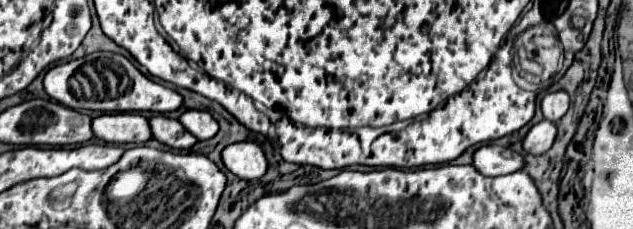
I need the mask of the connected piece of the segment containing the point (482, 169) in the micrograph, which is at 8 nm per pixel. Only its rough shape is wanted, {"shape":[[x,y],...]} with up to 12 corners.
{"shape":[[496,144],[474,152],[474,166],[484,176],[522,170],[522,154]]}

